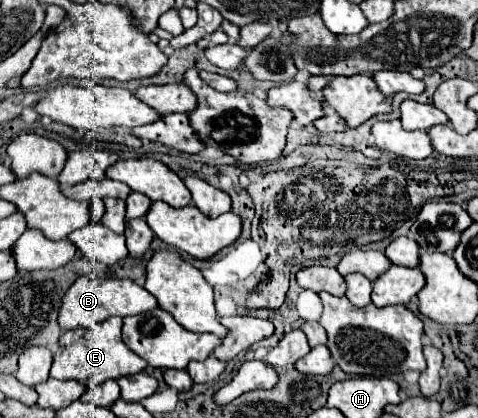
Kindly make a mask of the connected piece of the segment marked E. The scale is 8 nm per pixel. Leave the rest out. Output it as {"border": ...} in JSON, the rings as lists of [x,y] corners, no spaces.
{"border":[[[110,317],[90,329],[70,329],[60,337],[60,349],[54,355],[50,377],[54,379],[76,379],[84,383],[104,383],[106,379],[118,379],[134,375],[146,369],[146,361],[134,355],[126,343],[122,343],[122,319]]]}

